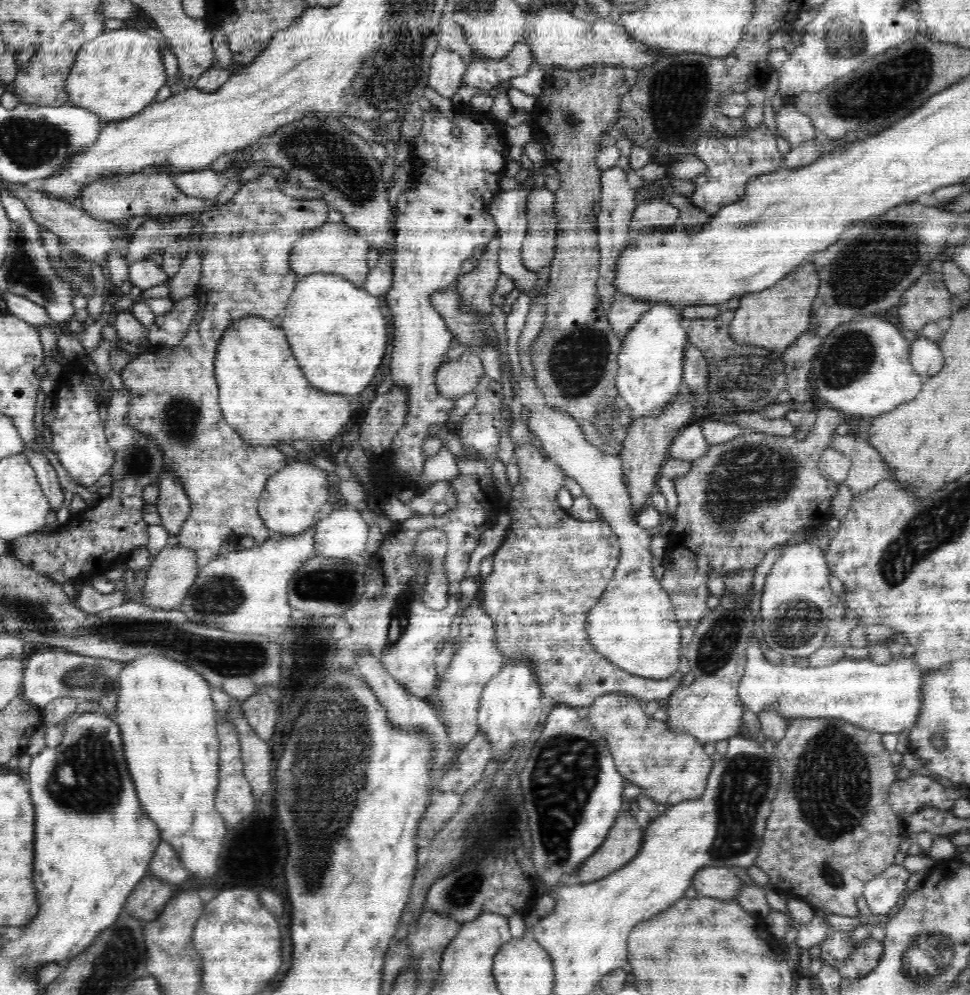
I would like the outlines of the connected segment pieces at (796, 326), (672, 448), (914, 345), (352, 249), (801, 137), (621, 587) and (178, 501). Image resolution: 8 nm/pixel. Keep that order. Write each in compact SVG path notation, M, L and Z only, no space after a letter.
M814 263L801 264L789 272L773 287L760 292L740 296L739 307L729 326L730 336L738 344L765 348L767 351L783 353L802 332L806 332L811 321L813 300L818 290L820 277Z
M697 418L679 431L679 435L670 443L668 456L692 462L704 456L710 447L702 434Z
M922 335L911 343L908 356L913 372L918 373L923 379L938 374L945 363L939 343Z
M326 223L324 226L302 235L297 240L293 252L290 252L290 268L299 279L310 273L320 272L341 276L357 285L358 288L362 288L369 275L368 253L370 249L371 246L365 235L349 227L346 223Z
M792 105L775 109L778 135L790 141L790 147L798 147L805 143L814 143L821 135L813 126L812 120L800 113Z
M511 373L510 381L513 389L518 388L522 409L528 411L528 418L525 422L529 430L540 439L545 453L552 458L554 464L559 464L567 477L578 481L583 494L588 496L592 506L598 509L602 520L611 526L620 543L620 558L614 576L609 580L610 584L602 598L598 600L598 604L588 612L586 635L590 638L592 647L596 649L598 655L610 661L612 665L630 674L658 680L671 677L679 670L680 659L683 656L680 652L681 629L678 627L678 621L674 615L670 595L662 589L660 581L654 577L652 572L653 555L649 548L654 531L638 526L632 515L632 501L622 476L623 470L619 455L600 452L596 446L590 444L575 418L572 418L567 412L559 412L559 410L549 407L544 400L542 390L534 379L528 379L522 374L514 377Z
M166 472L160 478L159 495L156 502L161 525L171 534L177 535L191 511L191 502L173 474Z

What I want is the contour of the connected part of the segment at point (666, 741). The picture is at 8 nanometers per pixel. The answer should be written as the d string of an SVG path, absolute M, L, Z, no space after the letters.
M606 692L588 707L587 720L606 741L617 771L626 777L629 783L641 787L644 796L667 806L699 798L706 788L710 770L715 762L704 751L703 743L698 742L694 736L674 733L668 729L666 722L649 718L644 713L645 704L646 702L621 692Z

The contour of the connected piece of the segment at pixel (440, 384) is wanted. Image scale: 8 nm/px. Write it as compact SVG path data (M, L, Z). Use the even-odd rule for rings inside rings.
M466 350L457 359L440 364L436 372L436 387L441 396L456 400L474 392L484 375L478 353Z

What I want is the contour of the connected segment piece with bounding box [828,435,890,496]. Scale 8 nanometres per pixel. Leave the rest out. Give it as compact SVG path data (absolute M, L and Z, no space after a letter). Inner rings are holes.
M836 435L828 447L832 447L852 458L851 470L848 471L846 485L852 489L852 495L870 490L880 481L890 478L880 453L860 437Z

